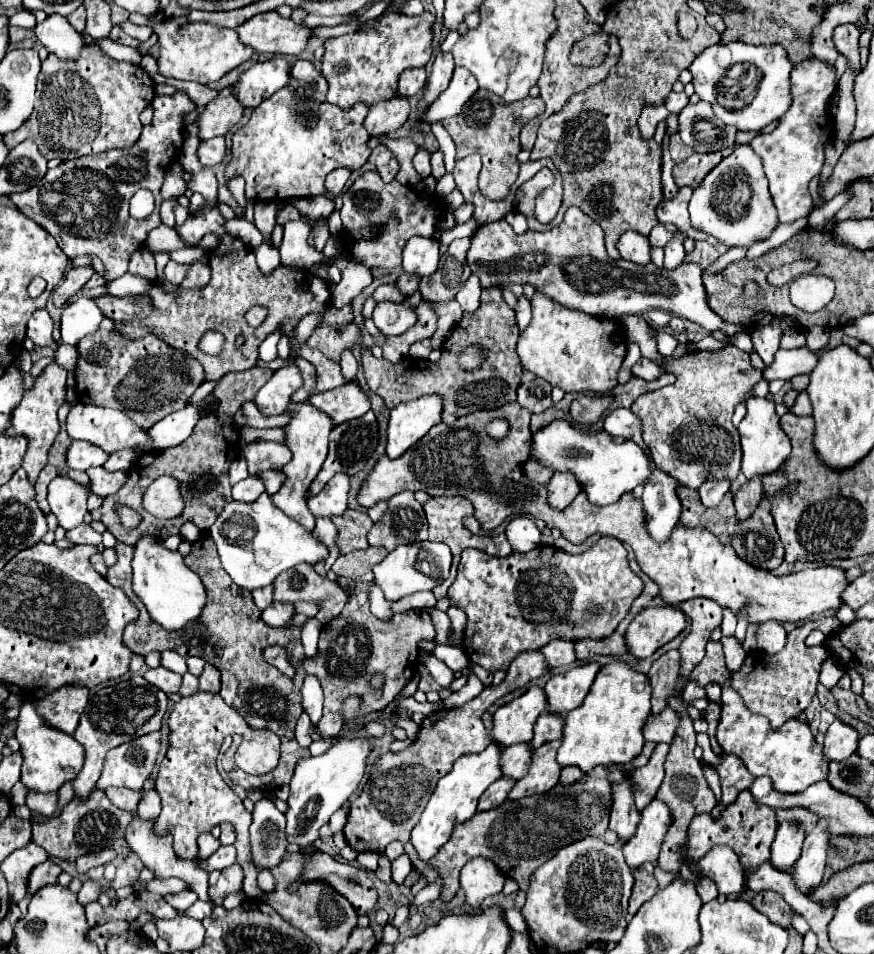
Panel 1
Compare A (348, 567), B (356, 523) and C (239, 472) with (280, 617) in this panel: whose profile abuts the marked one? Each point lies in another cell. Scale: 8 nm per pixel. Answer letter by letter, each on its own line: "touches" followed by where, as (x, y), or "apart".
A: apart
B: apart
C: apart

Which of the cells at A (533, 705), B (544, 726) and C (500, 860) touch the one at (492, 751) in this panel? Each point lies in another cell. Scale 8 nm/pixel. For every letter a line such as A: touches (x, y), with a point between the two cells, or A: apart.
A: touches (498, 743)
B: apart
C: touches (451, 832)

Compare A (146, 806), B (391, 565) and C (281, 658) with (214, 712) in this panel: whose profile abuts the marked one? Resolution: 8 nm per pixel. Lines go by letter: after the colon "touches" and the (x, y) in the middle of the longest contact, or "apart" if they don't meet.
A: touches (160, 802)
B: apart
C: apart

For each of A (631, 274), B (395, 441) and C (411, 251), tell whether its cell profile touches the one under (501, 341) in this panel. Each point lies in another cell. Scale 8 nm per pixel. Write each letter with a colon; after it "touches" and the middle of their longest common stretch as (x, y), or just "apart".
A: touches (491, 286)
B: touches (421, 396)
C: apart

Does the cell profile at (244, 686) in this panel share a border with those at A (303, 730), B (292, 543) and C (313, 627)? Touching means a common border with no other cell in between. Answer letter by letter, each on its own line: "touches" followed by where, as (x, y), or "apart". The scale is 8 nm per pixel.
A: touches (295, 734)
B: touches (222, 565)
C: touches (299, 635)

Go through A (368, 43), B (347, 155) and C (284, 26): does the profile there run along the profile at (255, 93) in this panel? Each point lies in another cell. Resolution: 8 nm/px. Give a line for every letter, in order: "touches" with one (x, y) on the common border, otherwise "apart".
A: apart
B: touches (280, 89)
C: touches (277, 55)

